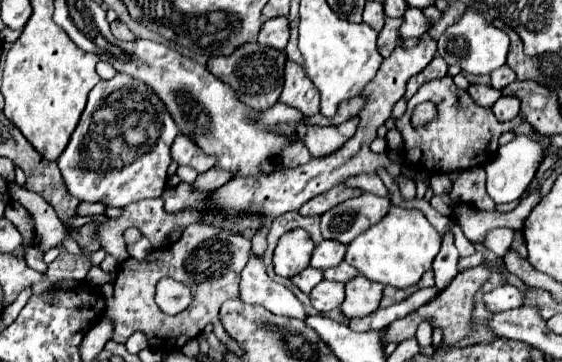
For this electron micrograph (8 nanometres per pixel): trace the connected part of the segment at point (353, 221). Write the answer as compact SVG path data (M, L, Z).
M365 192L325 212L321 216L321 234L325 240L349 244L355 236L377 224L387 214L387 210L389 210L387 198Z

